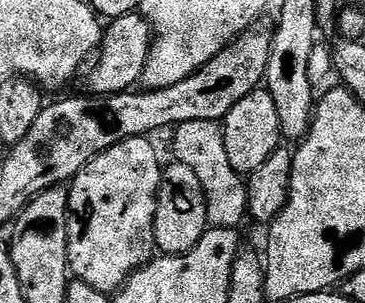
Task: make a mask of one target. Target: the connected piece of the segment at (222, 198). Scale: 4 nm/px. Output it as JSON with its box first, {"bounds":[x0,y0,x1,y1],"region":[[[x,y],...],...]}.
{"bounds":[172,119,249,229],"region":[[[195,119],[195,123],[183,123],[172,130],[173,136],[173,157],[182,161],[191,171],[195,171],[195,176],[199,178],[199,183],[203,187],[203,195],[207,203],[207,219],[214,229],[237,229],[241,220],[246,220],[249,211],[249,187],[246,178],[231,167],[227,159],[227,147],[223,147],[223,131],[221,125],[215,121],[207,119]]]}

